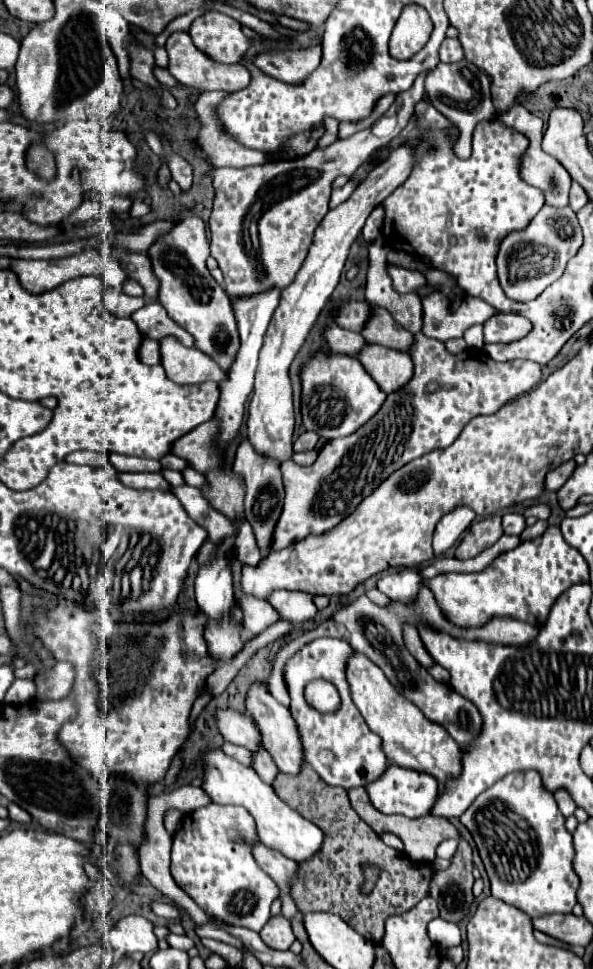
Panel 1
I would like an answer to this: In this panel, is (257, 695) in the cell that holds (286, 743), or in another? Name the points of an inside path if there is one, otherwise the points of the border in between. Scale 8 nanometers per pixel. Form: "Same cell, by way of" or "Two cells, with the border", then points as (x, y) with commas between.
Same cell, by way of (274, 707)

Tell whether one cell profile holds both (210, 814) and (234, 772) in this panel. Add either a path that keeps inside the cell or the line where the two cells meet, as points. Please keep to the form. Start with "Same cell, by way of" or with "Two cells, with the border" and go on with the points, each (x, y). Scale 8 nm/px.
Two cells, with the border (210, 802), (218, 803), (221, 805), (238, 805), (242, 808), (245, 808), (250, 813), (250, 816), (254, 819), (254, 824), (257, 828), (258, 838)

